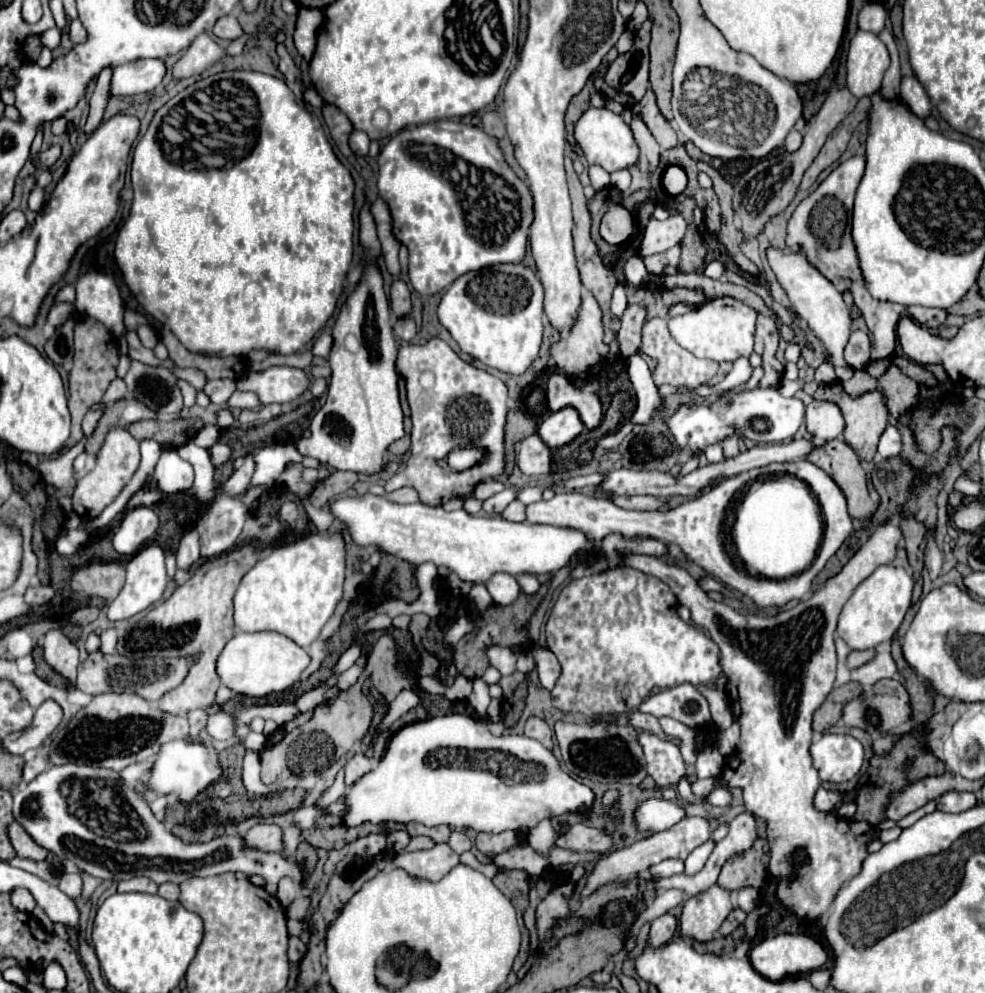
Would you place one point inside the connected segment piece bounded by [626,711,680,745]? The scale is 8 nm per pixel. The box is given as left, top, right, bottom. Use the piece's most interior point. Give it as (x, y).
(642, 722)

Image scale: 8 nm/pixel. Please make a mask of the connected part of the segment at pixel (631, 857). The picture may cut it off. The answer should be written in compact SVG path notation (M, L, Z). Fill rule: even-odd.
M686 817L686 819L682 819L678 825L674 825L668 831L654 833L654 835L642 839L642 841L636 841L630 847L616 849L612 853L606 853L602 859L594 861L592 869L584 877L584 885L580 885L576 895L586 899L586 897L590 897L592 893L596 893L600 887L604 887L608 883L614 883L618 879L628 879L628 877L636 877L640 873L646 873L656 863L662 863L666 859L686 859L696 847L706 843L708 837L710 837L710 823L706 819L702 819L702 817Z

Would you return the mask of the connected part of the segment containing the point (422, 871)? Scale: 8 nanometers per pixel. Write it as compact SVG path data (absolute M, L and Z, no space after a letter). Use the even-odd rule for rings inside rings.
M438 843L428 851L398 853L392 859L392 867L404 869L410 877L424 881L438 881L456 865L458 855L446 843Z

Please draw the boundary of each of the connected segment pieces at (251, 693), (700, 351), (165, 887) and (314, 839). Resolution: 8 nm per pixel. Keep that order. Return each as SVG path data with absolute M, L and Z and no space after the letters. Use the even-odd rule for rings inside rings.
M238 631L224 647L216 671L222 679L222 685L230 687L234 693L244 693L248 697L264 697L268 693L280 693L284 689L290 689L308 665L308 651L304 647L298 647L298 643L294 643L292 639L286 639L286 635L278 635L276 631Z
M720 297L696 307L686 315L668 319L668 329L670 335L674 335L676 343L688 349L692 355L722 363L722 361L736 361L740 357L752 355L756 319L758 319L758 311L754 311L746 303L732 297Z
M162 883L160 889L158 889L158 895L164 897L164 899L170 899L170 901L176 901L178 893L180 893L180 889L178 889L176 883Z
M326 813L310 829L304 829L304 839L320 849L342 849L348 843L350 827L344 825L342 815Z

